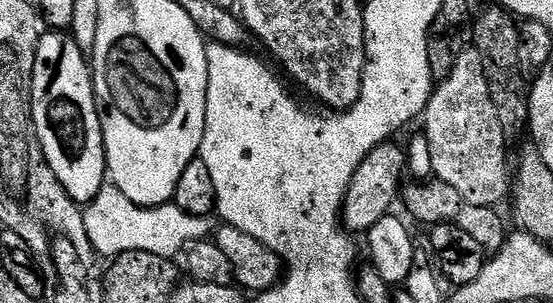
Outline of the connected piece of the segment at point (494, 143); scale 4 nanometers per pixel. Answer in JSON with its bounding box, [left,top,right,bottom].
[422,45,513,208]

